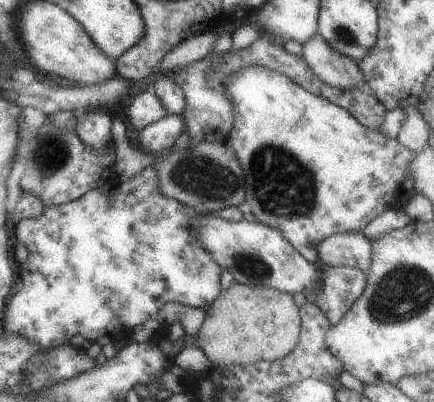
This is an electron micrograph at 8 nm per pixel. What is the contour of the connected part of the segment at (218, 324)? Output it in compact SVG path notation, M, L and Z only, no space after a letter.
M234 281L206 308L206 318L198 329L197 335L190 338L183 336L183 348L196 346L218 367L228 367L232 364L252 364L258 361L272 362L288 356L297 345L301 331L299 307L294 303L293 296L270 287L244 284Z

